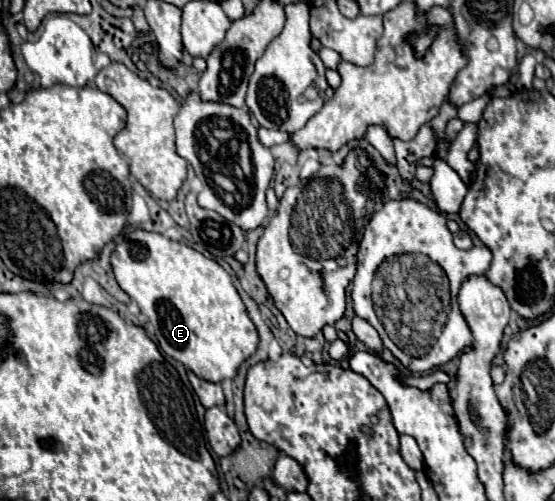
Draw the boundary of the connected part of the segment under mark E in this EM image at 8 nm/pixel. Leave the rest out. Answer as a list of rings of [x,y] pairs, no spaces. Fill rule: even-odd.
[[[134,230],[112,254],[120,288],[150,318],[158,346],[208,382],[234,378],[240,364],[258,348],[258,330],[236,292],[230,274],[194,248],[158,232]]]

